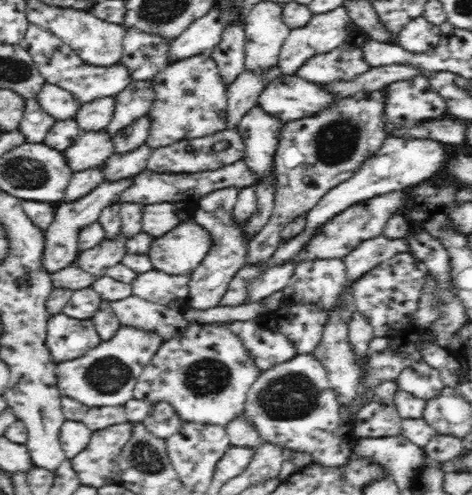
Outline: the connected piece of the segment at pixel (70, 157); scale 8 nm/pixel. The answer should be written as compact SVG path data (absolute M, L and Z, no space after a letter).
M106 130L83 132L70 148L63 151L72 173L100 168L114 154L114 138Z

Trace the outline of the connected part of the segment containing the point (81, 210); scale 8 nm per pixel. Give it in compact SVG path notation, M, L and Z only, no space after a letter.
M126 178L123 180L113 181L110 183L100 183L92 192L82 196L80 200L74 202L59 203L55 207L55 217L51 222L51 226L45 231L46 234L46 248L42 253L42 266L46 272L54 274L62 268L66 268L71 264L77 255L78 249L78 236L80 230L86 228L89 224L96 222L99 219L100 213L108 205L112 204L113 200L126 188L129 187L134 178Z

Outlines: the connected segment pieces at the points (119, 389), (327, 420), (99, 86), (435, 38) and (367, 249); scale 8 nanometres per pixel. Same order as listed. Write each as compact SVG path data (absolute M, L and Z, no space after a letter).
M120 326L116 336L110 340L100 341L74 360L56 364L60 396L73 398L87 407L124 406L133 398L140 374L150 364L161 344L162 340L155 332Z
M298 354L260 374L247 392L242 413L255 426L263 442L283 446L289 452L307 452L312 457L312 462L328 468L344 466L350 460L354 442L346 441L346 436L350 434L350 425L341 426L341 404L329 386L326 367L313 354Z
M29 23L26 36L18 46L28 50L46 83L56 84L72 93L82 104L102 97L116 97L132 82L128 69L121 62L112 66L98 66L84 62L70 46L64 44L61 38L37 24Z
M423 16L411 19L400 32L396 44L404 50L414 54L428 52L430 48L436 48L442 34L440 27L428 22Z
M382 234L362 242L343 258L347 276L346 286L350 288L356 279L364 276L375 266L404 252L409 252L406 239L390 240Z

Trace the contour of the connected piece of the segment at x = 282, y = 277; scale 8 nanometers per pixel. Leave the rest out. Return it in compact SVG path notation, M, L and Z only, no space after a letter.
M286 262L282 265L268 267L259 277L247 286L247 300L250 303L264 300L274 292L281 291L292 279L296 263Z

